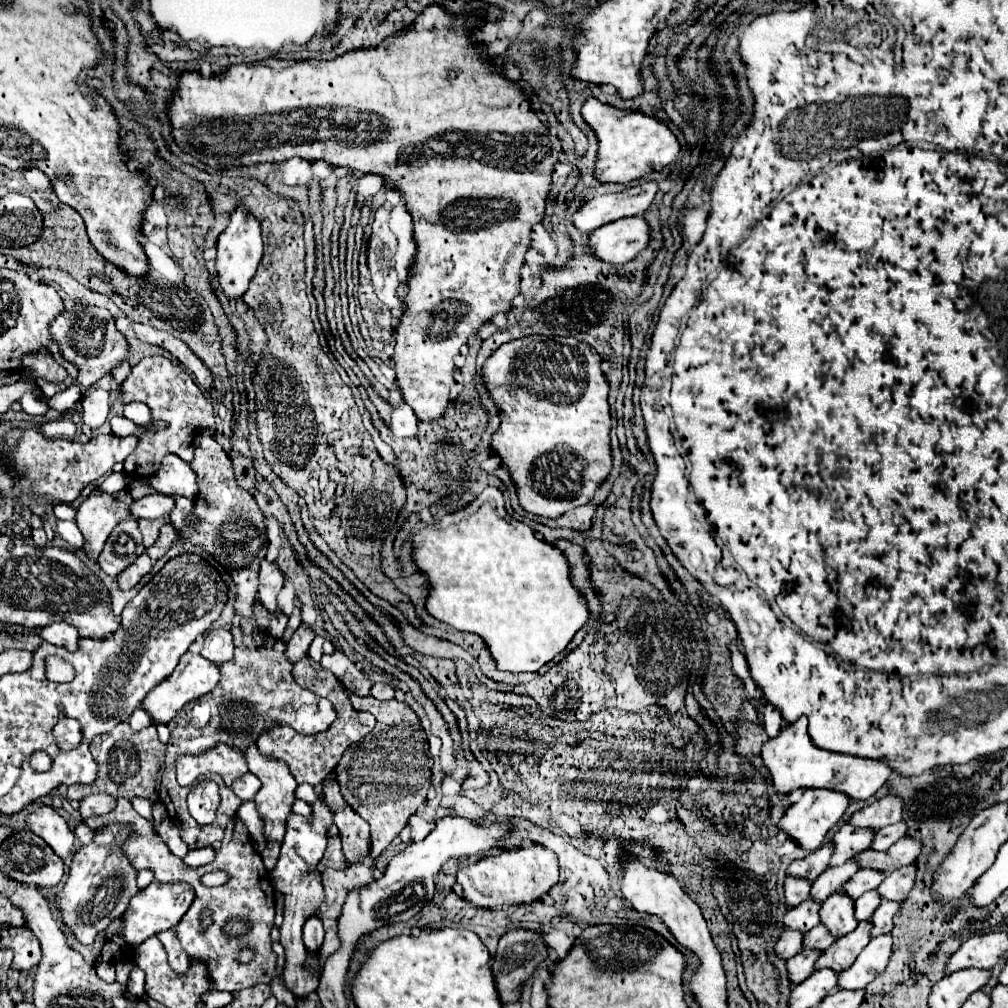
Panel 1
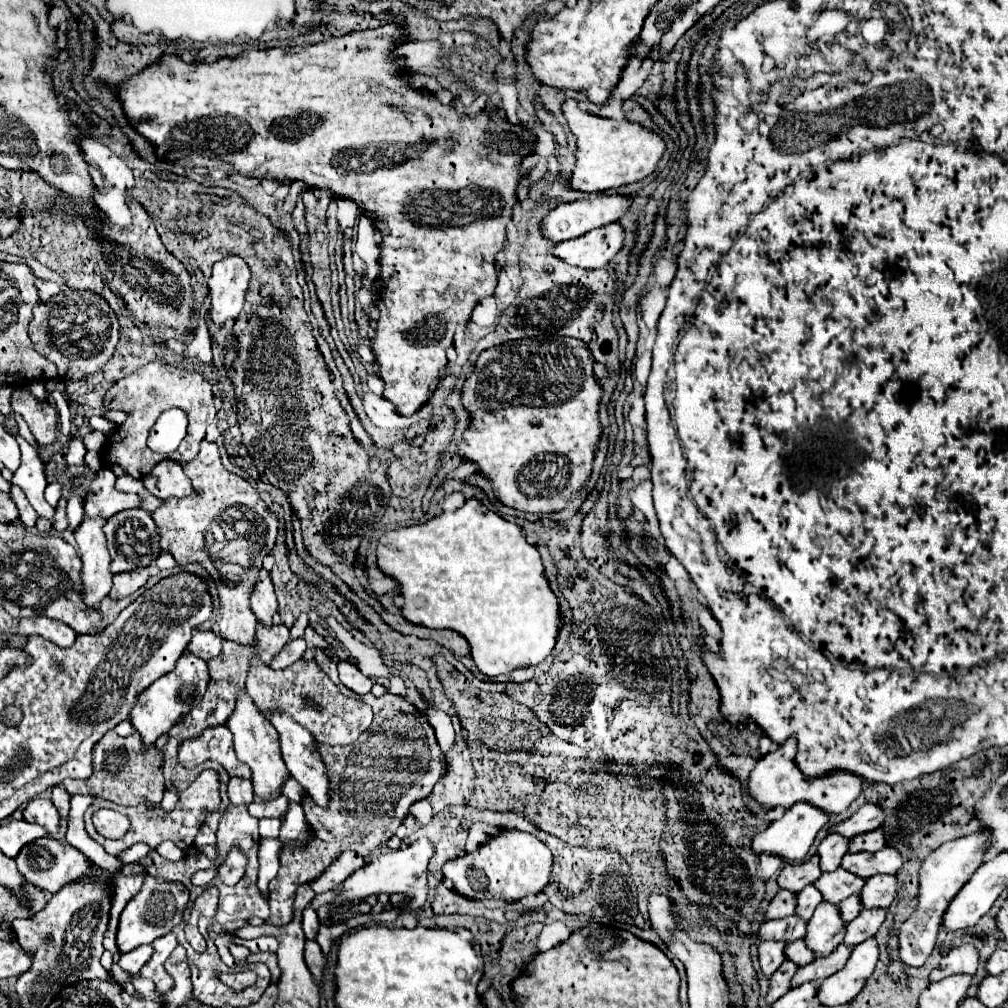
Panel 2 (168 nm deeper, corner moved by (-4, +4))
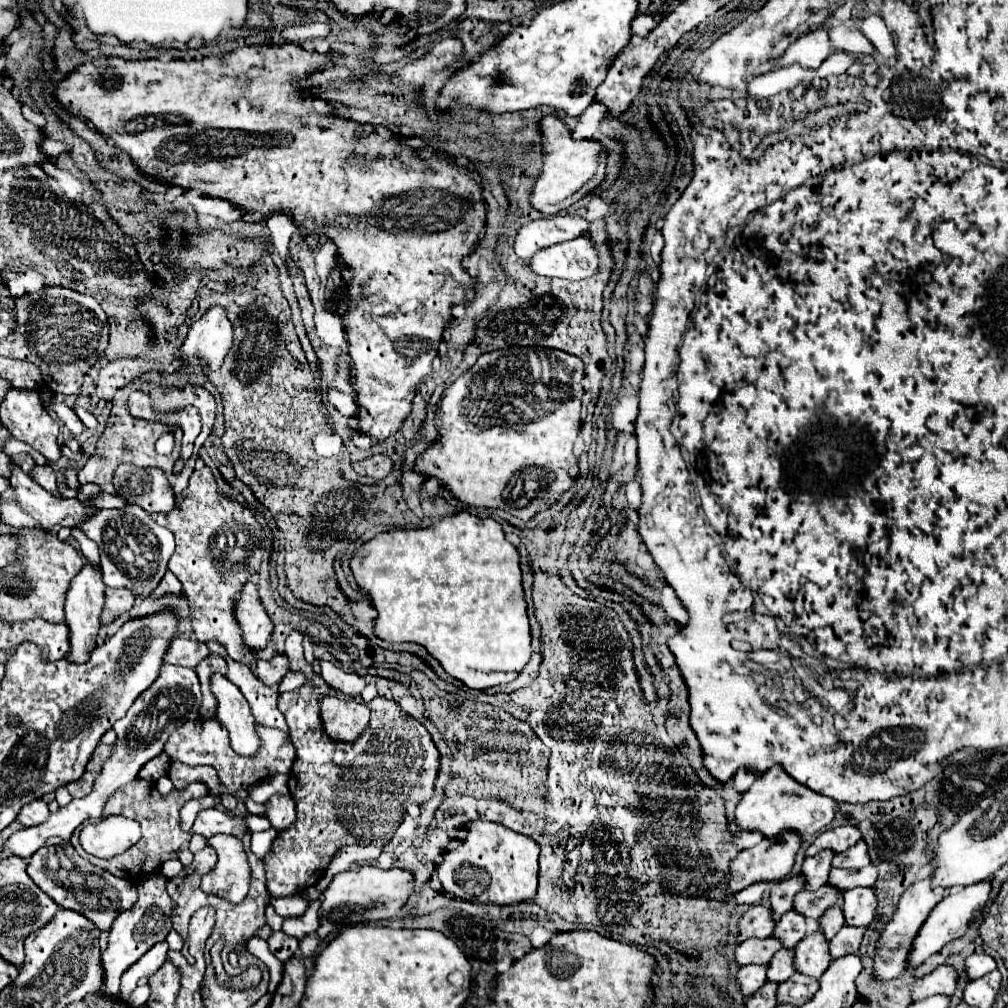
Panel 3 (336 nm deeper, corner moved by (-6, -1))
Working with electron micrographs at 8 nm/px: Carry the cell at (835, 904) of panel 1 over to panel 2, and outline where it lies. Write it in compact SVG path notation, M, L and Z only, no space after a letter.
M830 902L816 906L812 920L808 922L806 944L816 956L830 954L846 936L846 924L840 920L840 908Z

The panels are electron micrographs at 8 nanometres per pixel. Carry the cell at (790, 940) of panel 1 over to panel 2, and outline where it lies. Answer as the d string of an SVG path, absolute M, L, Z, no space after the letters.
M764 940L758 946L758 958L762 972L766 976L772 976L784 962L784 940Z

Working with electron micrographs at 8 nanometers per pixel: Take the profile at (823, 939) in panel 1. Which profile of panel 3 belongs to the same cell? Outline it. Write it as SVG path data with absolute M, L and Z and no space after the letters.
M780 949L778 953L774 953L774 957L772 957L772 959L770 959L770 963L768 963L766 981L782 983L782 981L786 981L792 973L794 973L794 965L792 965L792 951L788 951L788 949Z

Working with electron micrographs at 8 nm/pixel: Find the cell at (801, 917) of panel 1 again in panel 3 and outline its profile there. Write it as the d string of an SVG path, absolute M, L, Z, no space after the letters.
M774 937L766 939L746 939L734 951L734 961L738 965L768 965L772 955L782 947Z

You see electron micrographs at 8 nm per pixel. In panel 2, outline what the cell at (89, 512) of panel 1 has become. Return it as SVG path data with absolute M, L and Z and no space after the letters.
M84 516L82 524L74 530L80 558L82 558L82 582L84 582L84 602L90 608L96 608L102 598L112 588L112 572L110 572L110 556L104 540L104 524L102 516Z

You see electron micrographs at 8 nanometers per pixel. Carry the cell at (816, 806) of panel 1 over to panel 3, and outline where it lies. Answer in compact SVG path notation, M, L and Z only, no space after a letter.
M786 831L778 839L762 839L756 847L740 851L728 869L730 879L728 879L726 893L734 895L734 893L742 891L754 883L760 883L760 881L782 881L792 871L794 857L796 857L798 849L800 849L800 837L796 833Z

